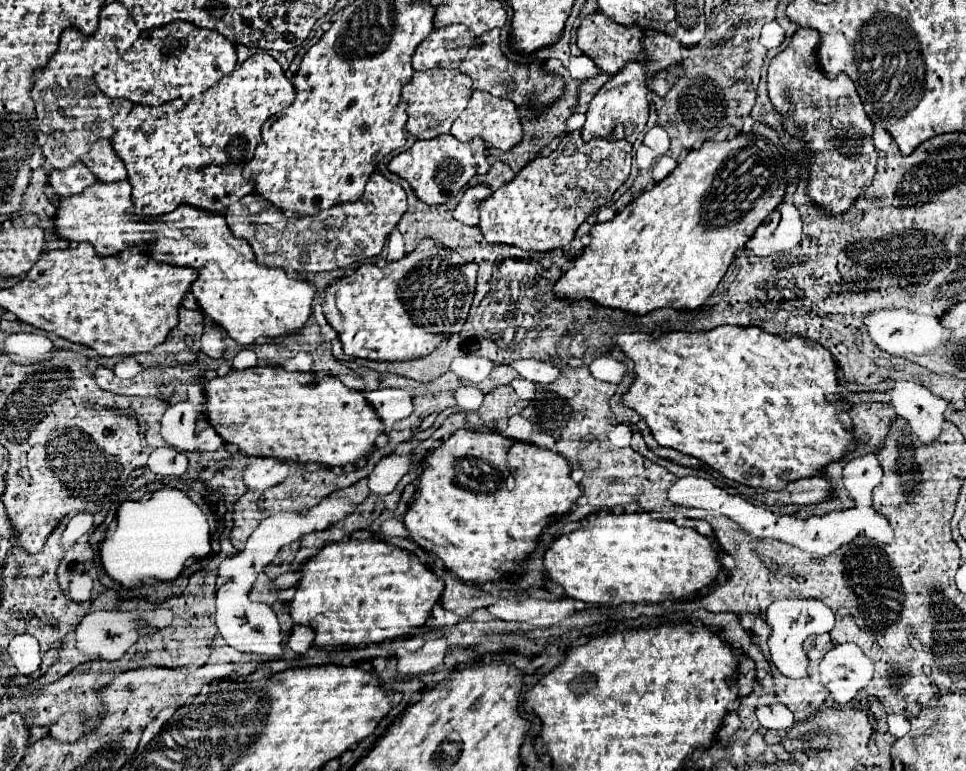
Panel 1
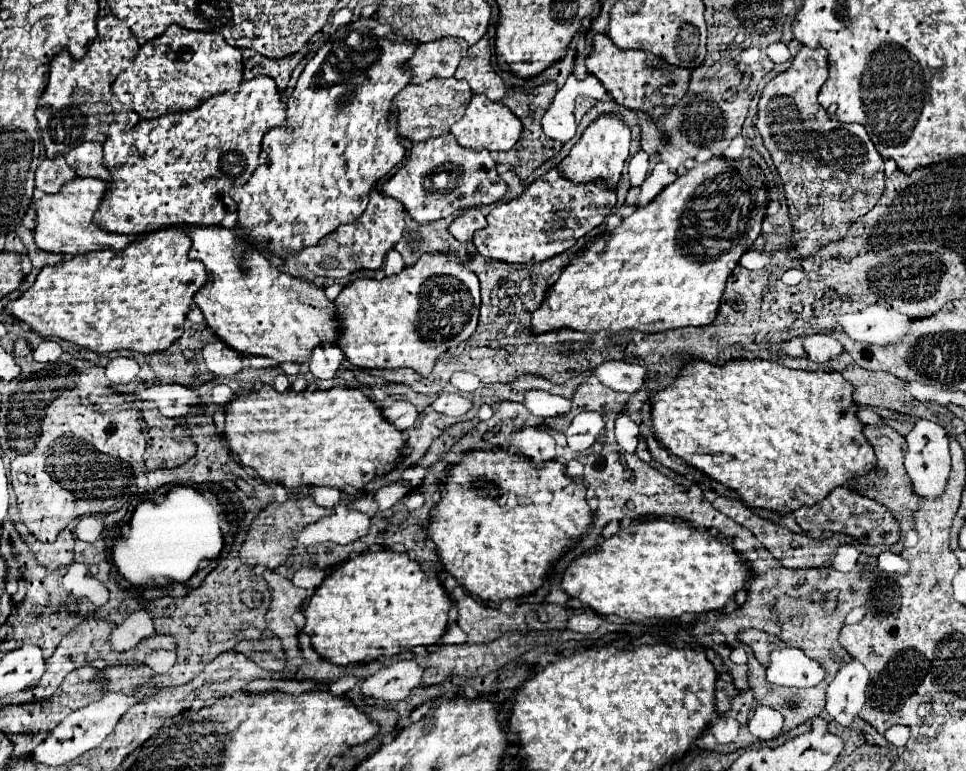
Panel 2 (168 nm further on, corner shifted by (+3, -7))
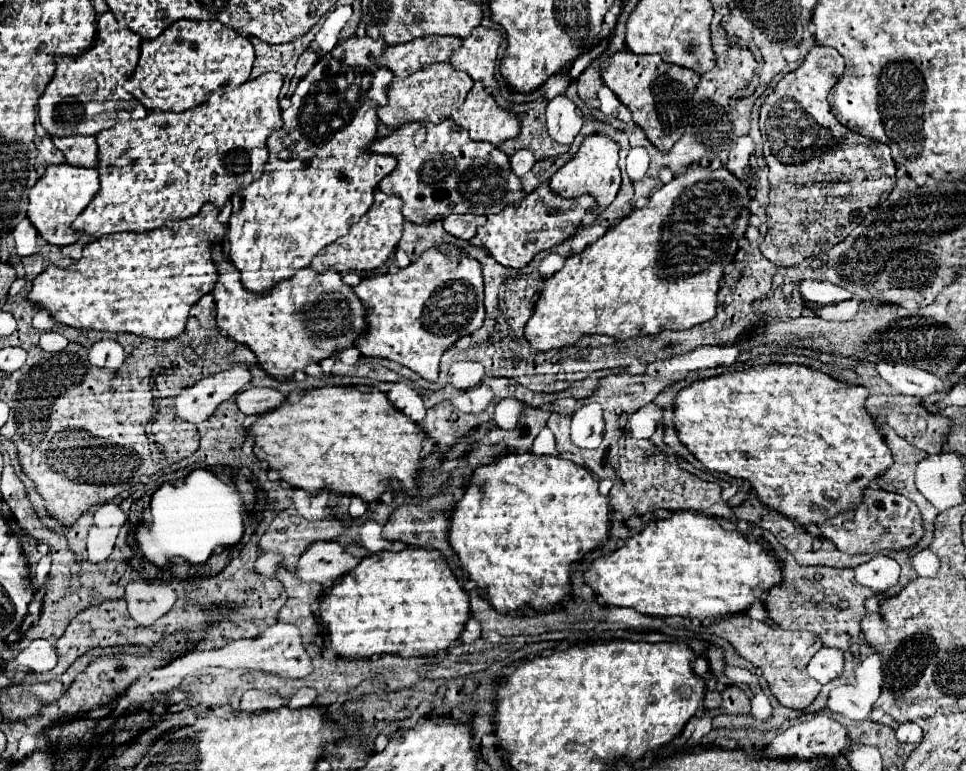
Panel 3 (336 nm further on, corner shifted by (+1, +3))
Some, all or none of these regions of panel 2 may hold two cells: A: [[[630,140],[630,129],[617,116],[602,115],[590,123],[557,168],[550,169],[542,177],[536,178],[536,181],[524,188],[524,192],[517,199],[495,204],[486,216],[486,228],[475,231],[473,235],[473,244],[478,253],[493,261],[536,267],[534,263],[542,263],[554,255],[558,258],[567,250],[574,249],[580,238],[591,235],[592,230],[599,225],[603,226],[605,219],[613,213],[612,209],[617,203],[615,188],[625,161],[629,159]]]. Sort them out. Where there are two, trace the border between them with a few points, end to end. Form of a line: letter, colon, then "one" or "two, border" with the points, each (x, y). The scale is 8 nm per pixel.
A: two, border (557, 167), (558, 172), (567, 180), (577, 183), (601, 182), (607, 188), (614, 190)

